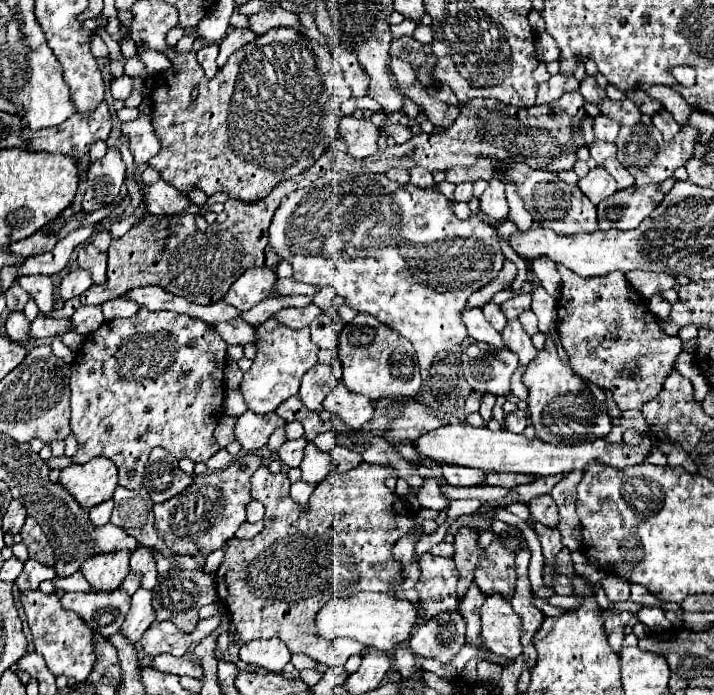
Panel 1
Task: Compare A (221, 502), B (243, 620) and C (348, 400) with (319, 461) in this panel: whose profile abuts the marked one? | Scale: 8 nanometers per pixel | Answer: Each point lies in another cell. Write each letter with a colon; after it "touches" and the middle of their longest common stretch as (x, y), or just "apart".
A: apart
B: touches (322, 479)
C: apart

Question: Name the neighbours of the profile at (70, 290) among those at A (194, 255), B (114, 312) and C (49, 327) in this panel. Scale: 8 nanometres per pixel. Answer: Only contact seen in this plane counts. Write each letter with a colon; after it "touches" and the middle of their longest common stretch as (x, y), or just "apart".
A: touches (80, 294)
B: apart
C: apart

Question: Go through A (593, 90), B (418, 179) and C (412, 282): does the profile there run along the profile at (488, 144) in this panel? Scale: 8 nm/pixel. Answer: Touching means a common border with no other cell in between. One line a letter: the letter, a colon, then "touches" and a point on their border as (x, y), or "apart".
A: touches (581, 95)
B: touches (422, 167)
C: touches (375, 172)

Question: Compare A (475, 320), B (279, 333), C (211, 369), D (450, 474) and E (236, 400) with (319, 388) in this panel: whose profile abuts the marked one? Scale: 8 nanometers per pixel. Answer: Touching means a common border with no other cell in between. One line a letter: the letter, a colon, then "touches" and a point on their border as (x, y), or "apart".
A: apart
B: touches (304, 374)
C: apart
D: apart
E: apart

